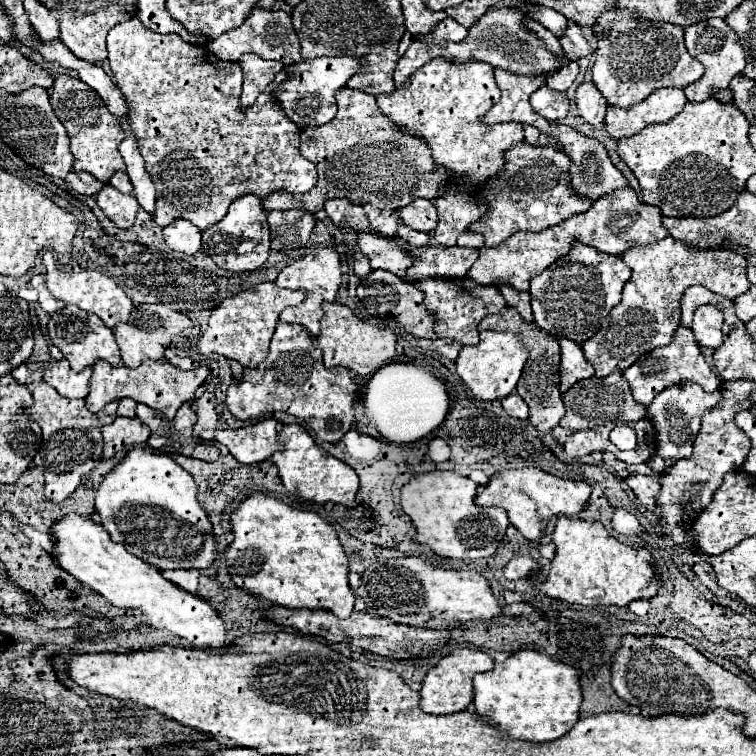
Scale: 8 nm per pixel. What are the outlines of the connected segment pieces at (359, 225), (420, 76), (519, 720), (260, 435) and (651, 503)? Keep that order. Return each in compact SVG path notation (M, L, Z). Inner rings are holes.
M335 198L325 202L325 212L339 228L351 228L355 232L371 232L371 228L367 228L367 218L365 218L367 214L363 206L355 206L345 198Z
M433 58L401 90L377 96L379 110L403 132L423 138L433 152L435 164L443 166L449 174L447 186L439 188L439 196L433 200L439 212L439 224L433 236L441 246L455 246L459 234L483 218L487 204L479 202L475 192L503 170L507 148L523 142L521 124L483 122L485 112L499 98L501 92L495 84L491 64L475 58L467 62Z
M519 650L509 654L507 660L495 662L493 670L473 676L473 706L477 714L511 738L551 742L567 734L579 720L579 674L573 666L537 650Z
M265 418L257 424L237 430L207 430L201 434L203 440L217 440L229 448L241 464L257 464L267 460L273 452L283 446L277 440L277 420Z
M633 474L633 476L627 476L625 482L629 484L629 488L635 492L637 500L647 508L647 510L655 510L657 508L657 494L661 490L661 484L647 478L647 476L641 476L641 474Z

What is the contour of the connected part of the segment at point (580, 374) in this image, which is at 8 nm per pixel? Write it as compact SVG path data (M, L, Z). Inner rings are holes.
M557 338L561 346L561 392L567 392L575 382L591 378L595 374L593 366L583 356L583 350L577 342Z

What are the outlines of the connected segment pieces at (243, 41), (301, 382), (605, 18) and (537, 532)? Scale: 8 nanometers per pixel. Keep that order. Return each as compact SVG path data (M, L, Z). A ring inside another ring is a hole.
M253 8L251 16L247 16L247 20L239 28L233 28L231 32L223 32L223 36L219 36L215 40L209 40L207 46L219 60L235 62L235 60L239 60L239 56L243 56L247 52L253 52L253 54L261 56L263 60L279 60L285 66L301 62L299 40L297 40L297 34L293 30L291 16L283 10Z
M279 322L275 328L275 334L271 338L269 354L265 362L261 362L257 368L245 368L241 380L233 380L227 390L227 408L237 420L257 420L261 416L267 416L271 412L287 412L297 418L301 418L307 426L313 428L313 432L323 442L339 442L341 436L351 428L353 422L353 398L355 398L355 382L349 376L347 368L325 368L323 358L319 352L319 346L315 344L315 338L299 324L285 324Z
M613 8L609 12L603 12L597 18L593 28L603 32L603 38L597 38L597 42L595 42L595 64L591 68L593 82L599 88L599 92L607 98L607 102L613 106L627 108L637 102L643 102L657 88L665 88L665 86L685 88L703 76L703 70L705 70L703 64L699 64L699 60L695 60L685 48L681 26L667 24L667 22L639 20L639 16L635 16L635 12L631 12L631 10Z
M517 468L495 472L489 478L489 484L479 488L479 496L475 496L477 506L501 506L507 510L511 524L533 542L539 542L545 534L547 522L553 516L575 516L581 512L583 504L591 496L591 486L587 482L575 482L557 478L539 468Z

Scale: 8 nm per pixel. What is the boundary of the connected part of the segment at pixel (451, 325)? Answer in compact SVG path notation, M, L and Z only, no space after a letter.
M429 278L429 280L417 282L417 284L427 294L427 298L425 298L427 308L431 312L435 312L435 318L437 318L435 334L439 338L451 338L461 344L477 344L479 342L477 324L487 314L497 314L503 306L507 306L497 286L479 286L479 284L471 282L469 278L459 278L459 280Z

